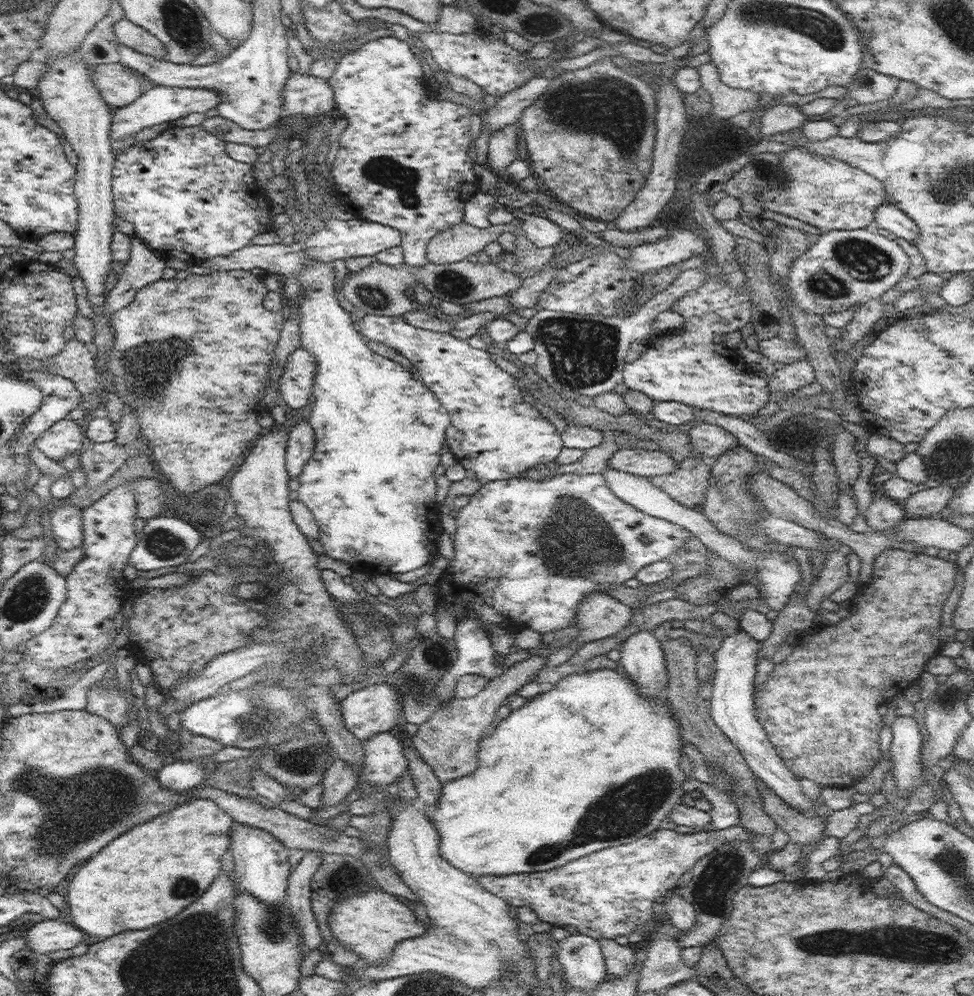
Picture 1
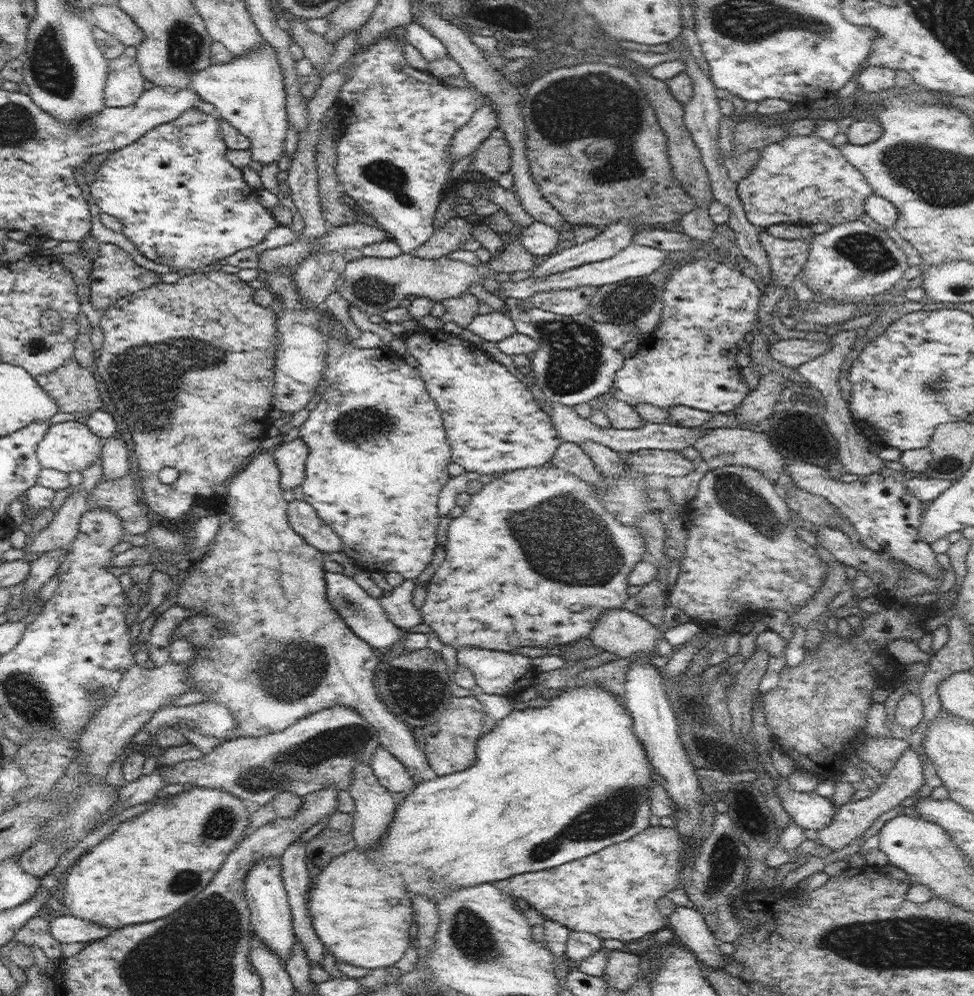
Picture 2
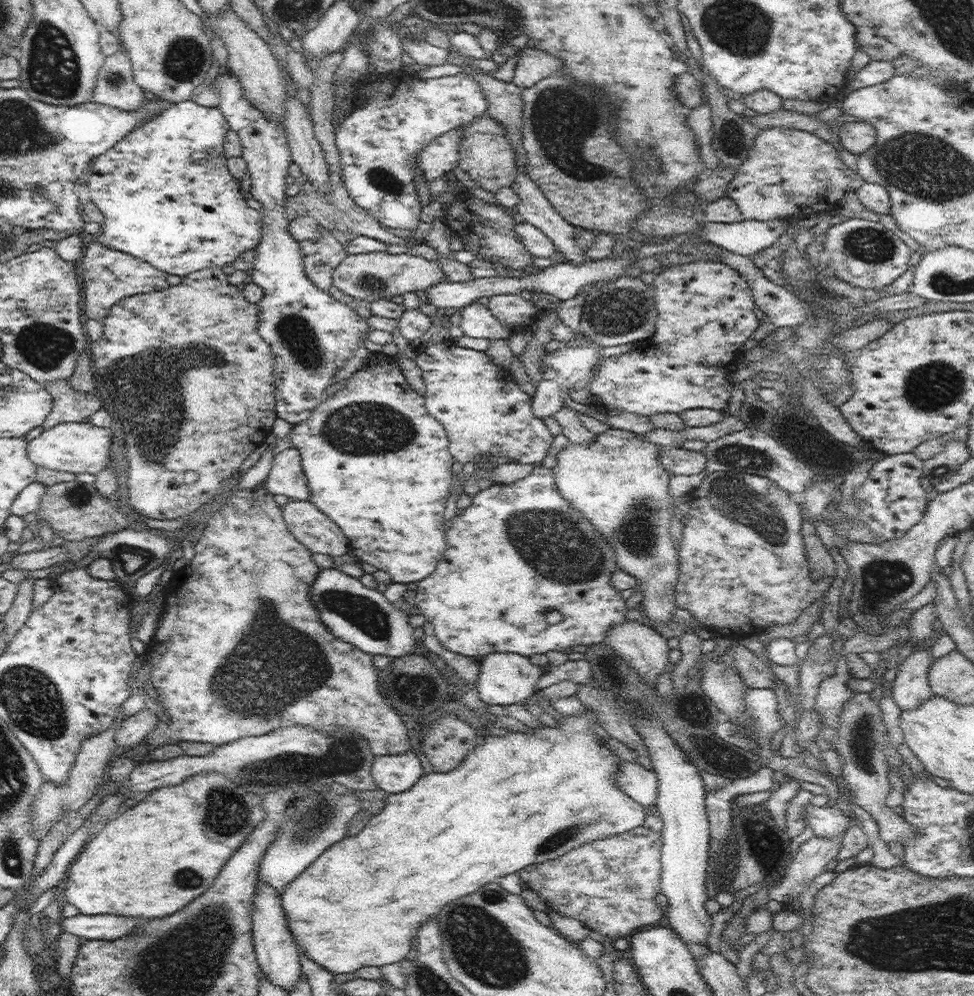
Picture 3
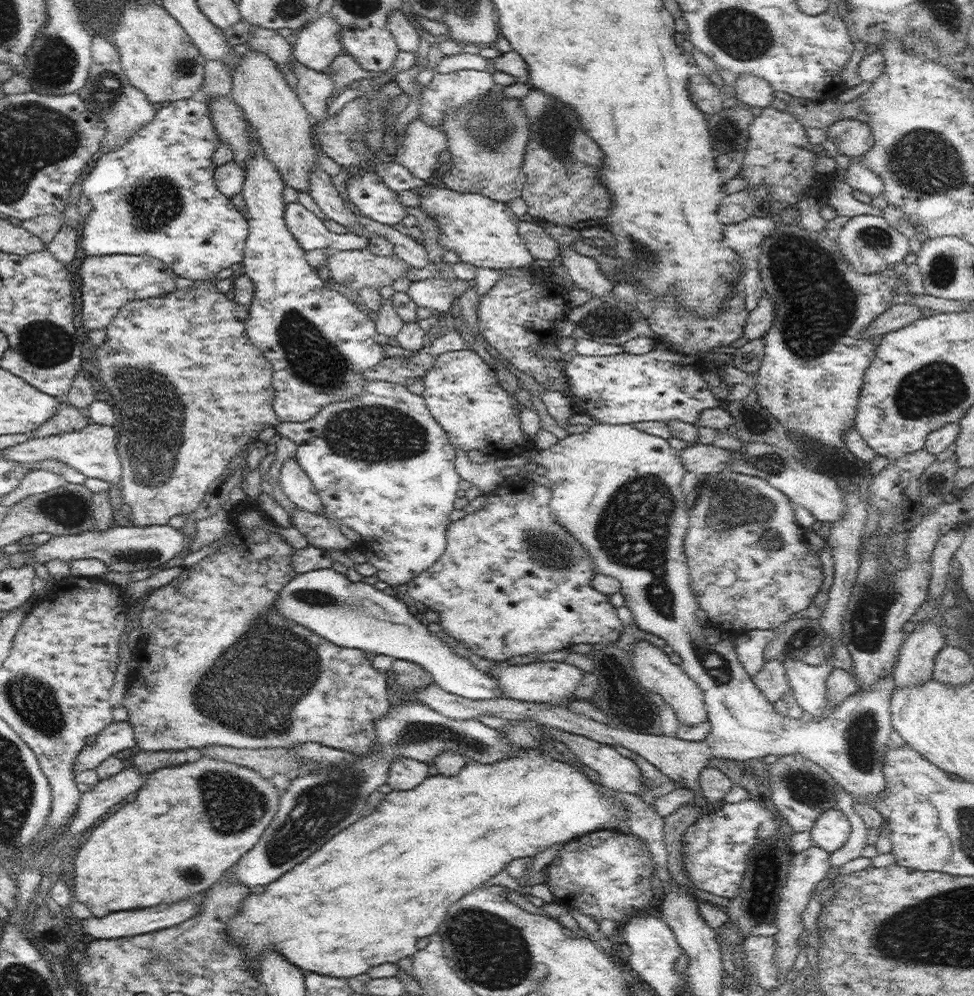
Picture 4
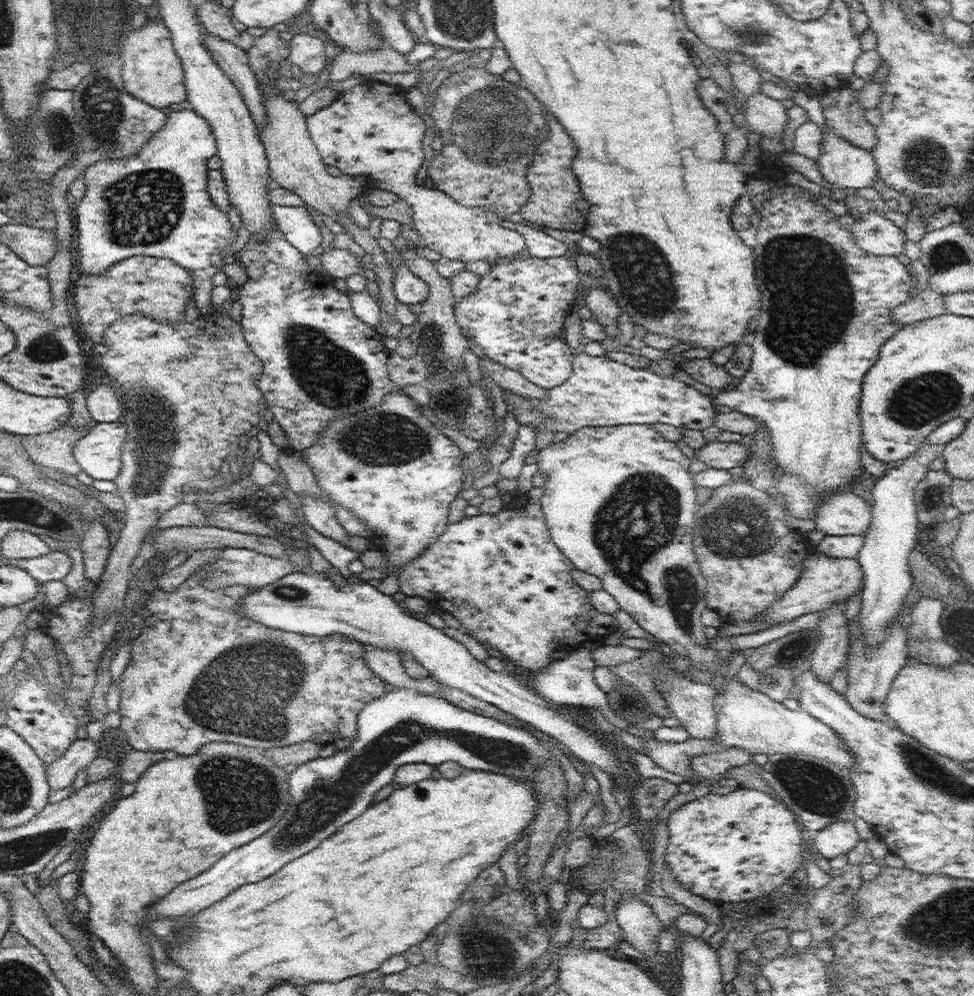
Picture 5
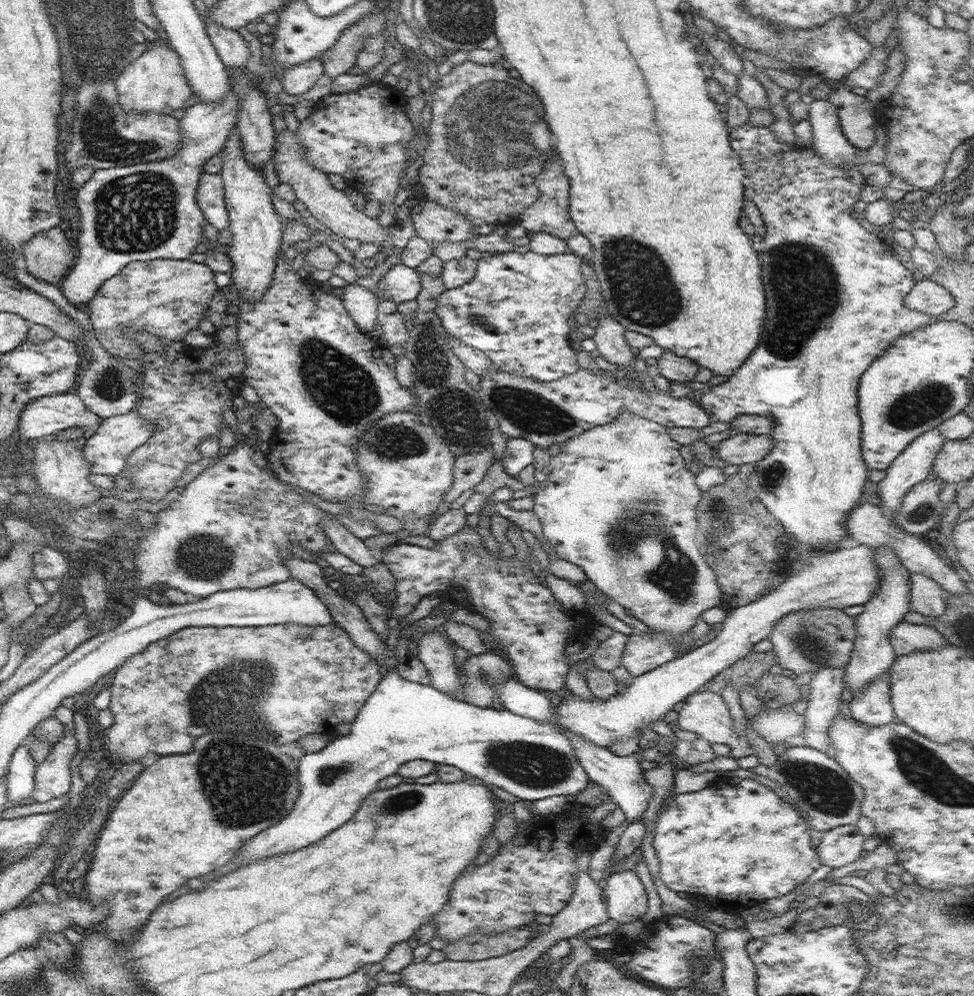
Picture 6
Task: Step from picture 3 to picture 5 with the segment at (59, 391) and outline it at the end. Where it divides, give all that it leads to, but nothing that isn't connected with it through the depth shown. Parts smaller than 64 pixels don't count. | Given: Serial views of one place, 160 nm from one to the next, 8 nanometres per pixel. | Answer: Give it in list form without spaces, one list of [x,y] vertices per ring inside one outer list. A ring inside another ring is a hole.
[[[69,423],[62,424],[54,432],[24,436],[22,445],[34,463],[60,470],[66,476],[76,476],[81,472],[81,466],[73,455],[74,444],[82,440],[91,428],[92,424],[82,428],[72,428]]]

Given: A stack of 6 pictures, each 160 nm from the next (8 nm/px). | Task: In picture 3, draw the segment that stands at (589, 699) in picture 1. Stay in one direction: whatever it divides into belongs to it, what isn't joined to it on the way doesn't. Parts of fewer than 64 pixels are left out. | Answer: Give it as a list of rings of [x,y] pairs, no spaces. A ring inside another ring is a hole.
[[[586,709],[579,715],[566,715],[560,722],[555,721],[552,726],[544,724],[542,728],[533,729],[534,732],[526,734],[514,731],[507,731],[504,736],[485,734],[484,744],[474,747],[458,768],[450,772],[426,773],[410,790],[389,793],[385,800],[385,808],[370,817],[370,824],[366,824],[366,828],[360,834],[352,838],[345,837],[338,841],[338,844],[331,845],[300,876],[290,882],[290,885],[280,893],[280,904],[284,906],[288,928],[294,934],[298,946],[304,948],[314,962],[321,964],[332,974],[356,973],[356,970],[363,966],[381,967],[384,964],[400,962],[410,952],[410,940],[416,938],[416,930],[420,928],[420,924],[426,920],[437,920],[442,906],[445,908],[450,903],[461,900],[463,896],[472,895],[482,886],[500,880],[501,877],[518,873],[528,866],[546,860],[562,857],[586,842],[606,839],[644,824],[647,808],[620,790],[615,783],[619,775],[619,757],[604,745],[603,736],[608,734],[602,732],[602,726],[598,724],[594,712]]]

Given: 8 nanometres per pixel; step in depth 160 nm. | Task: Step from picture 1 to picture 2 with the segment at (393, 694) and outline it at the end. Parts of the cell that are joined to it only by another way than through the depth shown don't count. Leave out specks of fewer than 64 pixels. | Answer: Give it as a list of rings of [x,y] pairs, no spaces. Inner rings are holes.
[[[326,707],[297,720],[277,733],[259,737],[236,736],[197,760],[158,767],[165,784],[196,784],[196,787],[223,788],[226,792],[256,804],[268,804],[279,792],[305,794],[336,787],[348,790],[358,763],[370,764],[379,747],[378,732],[352,707]]]

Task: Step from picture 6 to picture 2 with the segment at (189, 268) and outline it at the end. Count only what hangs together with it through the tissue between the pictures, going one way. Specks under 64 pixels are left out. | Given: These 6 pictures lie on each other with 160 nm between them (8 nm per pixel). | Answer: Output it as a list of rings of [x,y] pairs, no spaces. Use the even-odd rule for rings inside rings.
[[[102,243],[100,245],[99,253],[93,259],[93,269],[90,280],[91,279],[90,302],[101,314],[110,304],[116,302],[119,298],[161,282],[160,275],[152,274],[148,269],[138,265],[130,253],[112,243]]]

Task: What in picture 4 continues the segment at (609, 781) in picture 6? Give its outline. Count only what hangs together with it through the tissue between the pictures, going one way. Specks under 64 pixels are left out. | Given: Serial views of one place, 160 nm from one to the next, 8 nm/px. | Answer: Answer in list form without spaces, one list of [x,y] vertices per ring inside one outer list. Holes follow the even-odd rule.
[[[332,567],[297,574],[279,592],[275,603],[287,619],[309,628],[337,646],[419,664],[431,673],[433,682],[446,692],[470,700],[504,697],[497,680],[490,673],[478,670],[430,632],[426,622],[416,616],[410,601],[390,596],[386,590],[378,590],[362,580],[352,582]]]

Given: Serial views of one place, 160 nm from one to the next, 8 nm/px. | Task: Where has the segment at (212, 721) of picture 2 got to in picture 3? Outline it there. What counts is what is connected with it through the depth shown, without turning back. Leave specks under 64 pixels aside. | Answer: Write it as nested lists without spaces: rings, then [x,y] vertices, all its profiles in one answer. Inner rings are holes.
[[[147,708],[126,717],[123,726],[115,734],[117,746],[133,747],[138,745],[157,727],[158,723],[159,719],[156,714]]]

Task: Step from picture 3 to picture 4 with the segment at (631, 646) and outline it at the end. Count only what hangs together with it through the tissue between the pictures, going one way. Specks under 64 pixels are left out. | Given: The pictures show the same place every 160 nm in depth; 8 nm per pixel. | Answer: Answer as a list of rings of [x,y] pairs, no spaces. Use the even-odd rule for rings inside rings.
[[[642,640],[633,648],[631,656],[635,675],[641,685],[653,693],[660,694],[676,712],[683,725],[695,725],[708,721],[708,712],[705,708],[704,697],[700,687],[692,680],[680,665],[670,661],[670,656],[664,653],[660,647],[652,646],[650,642]]]

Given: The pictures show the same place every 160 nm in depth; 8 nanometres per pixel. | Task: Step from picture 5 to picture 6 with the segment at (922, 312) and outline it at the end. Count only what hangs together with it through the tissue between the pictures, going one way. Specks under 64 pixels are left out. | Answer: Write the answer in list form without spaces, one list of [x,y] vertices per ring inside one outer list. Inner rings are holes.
[[[919,277],[906,295],[905,306],[937,318],[954,306],[953,294],[946,287],[929,278]]]

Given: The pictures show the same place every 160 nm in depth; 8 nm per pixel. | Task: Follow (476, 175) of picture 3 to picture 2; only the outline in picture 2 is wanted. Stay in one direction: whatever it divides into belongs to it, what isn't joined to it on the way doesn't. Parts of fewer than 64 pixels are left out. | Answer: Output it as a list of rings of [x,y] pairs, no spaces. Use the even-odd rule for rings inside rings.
[[[496,127],[490,136],[482,143],[475,152],[472,154],[473,161],[470,165],[473,165],[475,170],[485,174],[488,178],[498,179],[501,174],[509,172],[511,170],[512,163],[512,149],[510,148],[508,139],[503,130]]]

